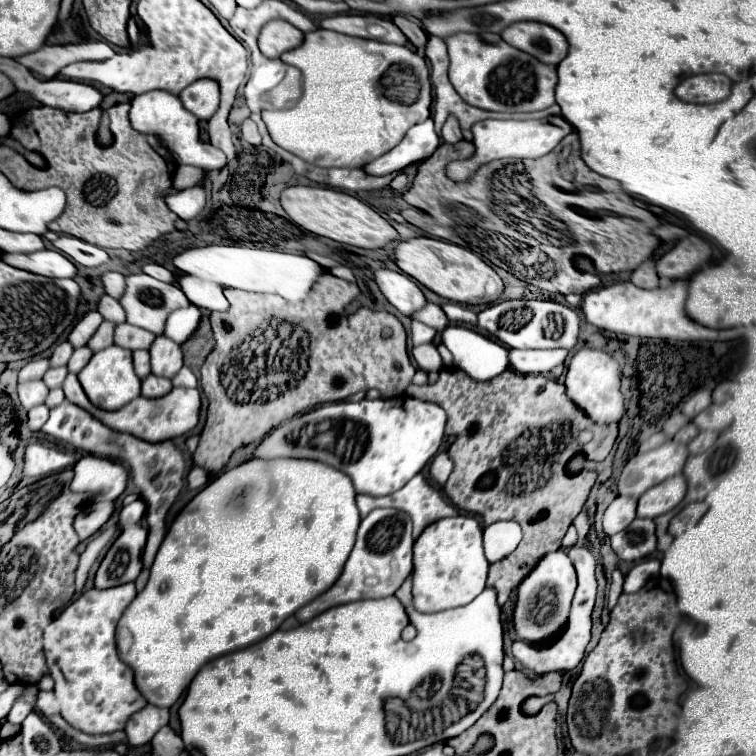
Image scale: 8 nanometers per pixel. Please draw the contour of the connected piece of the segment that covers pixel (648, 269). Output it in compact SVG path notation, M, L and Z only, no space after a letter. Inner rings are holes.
M649 257L647 261L643 261L629 277L629 281L641 289L655 289L659 285L659 277L657 277L657 269L655 269L655 259Z

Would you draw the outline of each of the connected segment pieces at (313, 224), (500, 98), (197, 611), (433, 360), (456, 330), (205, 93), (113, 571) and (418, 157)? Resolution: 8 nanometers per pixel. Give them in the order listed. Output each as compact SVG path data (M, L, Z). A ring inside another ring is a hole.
M303 185L287 187L281 193L281 205L291 217L291 221L295 221L305 231L339 241L339 243L347 243L363 249L379 249L399 239L399 233L379 213L375 213L369 205L361 203L359 199L337 189L303 187Z
M455 33L447 37L445 43L449 47L449 59L451 59L449 79L455 91L469 105L487 111L507 111L507 113L541 111L555 105L557 67L549 67L547 63L533 59L533 55L517 51L505 41L499 41L495 45L485 43L475 33Z
M251 459L207 483L169 527L147 589L129 603L117 623L119 659L135 671L135 685L147 703L171 707L205 663L259 643L289 615L325 593L343 571L359 521L351 479L321 461ZM279 511L283 511L281 525L275 519Z
M433 343L413 347L413 357L415 357L419 369L423 369L423 371L439 371L441 369L441 357Z
M451 325L443 343L453 353L453 365L475 381L489 381L509 367L507 349L473 329Z
M197 79L179 93L181 103L199 119L211 119L219 109L219 83L215 79Z
M135 501L131 505L125 505L119 513L119 525L121 525L121 535L115 539L115 543L109 547L105 553L97 573L95 573L95 587L97 589L109 589L115 585L123 585L127 581L135 581L139 571L141 571L141 553L147 541L147 529L139 523L145 517L145 503Z
M427 119L411 127L397 147L393 147L389 153L381 155L379 159L367 163L363 169L369 175L399 173L409 165L429 159L439 145L441 145L441 135L435 131L433 119Z

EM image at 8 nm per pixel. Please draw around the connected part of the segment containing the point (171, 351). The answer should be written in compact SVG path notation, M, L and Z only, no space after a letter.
M159 335L151 347L151 371L153 375L161 375L173 379L183 367L183 353L177 343Z

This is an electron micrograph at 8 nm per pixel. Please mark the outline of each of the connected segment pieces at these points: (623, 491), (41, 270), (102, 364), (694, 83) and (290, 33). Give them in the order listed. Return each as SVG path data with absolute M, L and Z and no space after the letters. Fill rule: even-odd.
M669 441L649 453L635 455L627 461L619 477L619 495L639 497L657 483L679 475L689 459L687 445Z
M41 249L29 255L5 255L3 257L5 263L25 269L25 271L33 271L45 277L75 277L77 275L77 267L59 251L55 249Z
M111 345L103 351L97 351L91 361L77 373L77 379L89 397L89 401L95 403L95 407L101 407L105 411L115 411L127 405L131 399L139 397L141 389L141 379L136 375L133 361L131 361L131 351Z
M721 73L715 75L715 81L713 75L691 75L677 85L675 95L687 103L717 103L731 95L731 87L733 81L727 83L727 75Z
M269 21L259 33L259 49L265 57L281 57L281 53L299 47L303 33L287 21Z

